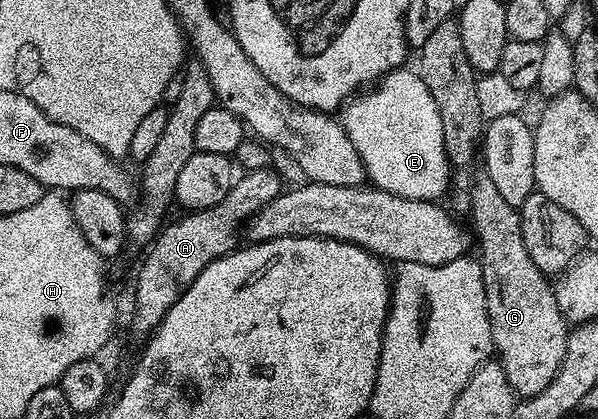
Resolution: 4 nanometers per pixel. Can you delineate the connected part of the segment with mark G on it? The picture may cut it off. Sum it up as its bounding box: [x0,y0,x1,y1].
[467,171,570,398]

